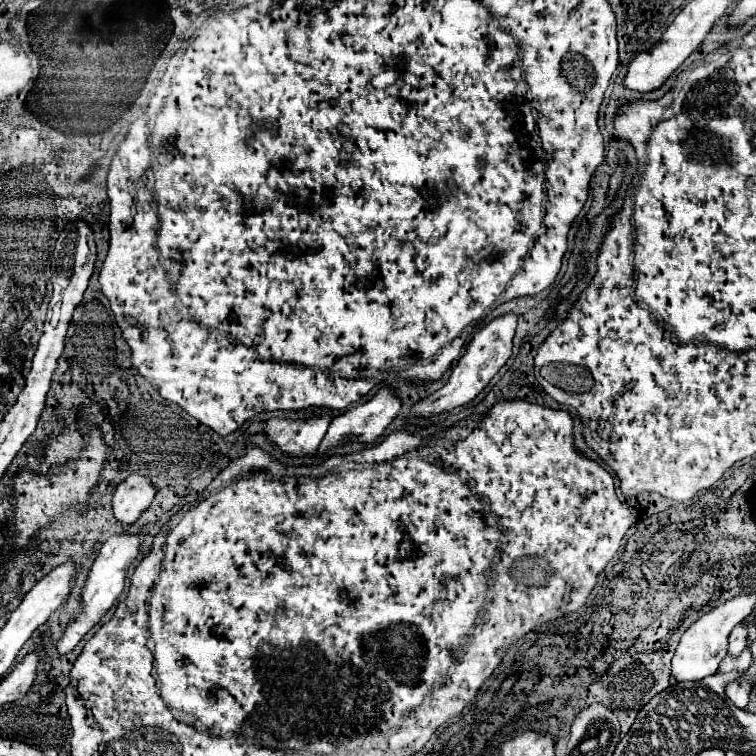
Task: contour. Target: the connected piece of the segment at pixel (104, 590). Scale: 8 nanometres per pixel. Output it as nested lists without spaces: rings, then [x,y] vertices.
[[[136,531],[136,533],[116,533],[112,535],[100,549],[94,565],[90,567],[90,575],[86,579],[86,585],[82,589],[82,613],[78,619],[70,621],[66,627],[66,633],[62,637],[62,641],[58,643],[58,651],[64,655],[70,649],[76,647],[76,643],[100,621],[100,617],[114,605],[114,601],[122,595],[124,591],[124,581],[126,581],[126,573],[130,569],[130,565],[134,563],[134,559],[140,555],[142,543],[146,539],[146,531]]]

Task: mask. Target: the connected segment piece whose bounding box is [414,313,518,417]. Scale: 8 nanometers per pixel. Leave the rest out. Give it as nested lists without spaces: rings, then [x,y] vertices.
[[[504,313],[496,319],[492,319],[484,329],[480,329],[474,335],[474,339],[468,343],[466,353],[460,357],[460,361],[452,369],[448,383],[442,389],[438,389],[434,395],[430,395],[430,397],[422,399],[420,403],[416,403],[414,413],[422,415],[422,417],[428,417],[428,415],[450,411],[458,405],[464,405],[464,403],[472,401],[490,383],[490,379],[504,367],[504,363],[510,359],[512,339],[514,339],[514,333],[516,333],[516,323],[518,323],[516,313]]]

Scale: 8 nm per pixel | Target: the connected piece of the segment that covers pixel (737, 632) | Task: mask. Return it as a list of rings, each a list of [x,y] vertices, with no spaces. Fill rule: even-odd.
[[[744,625],[734,627],[734,631],[730,633],[730,639],[728,639],[728,655],[730,657],[740,657],[740,653],[746,647],[746,635],[748,635],[748,631]]]

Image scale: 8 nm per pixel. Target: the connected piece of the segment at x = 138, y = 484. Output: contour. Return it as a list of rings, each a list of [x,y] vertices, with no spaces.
[[[132,473],[116,487],[116,493],[112,499],[116,519],[126,525],[134,523],[140,517],[140,513],[150,507],[154,495],[156,495],[156,489],[150,483],[150,479],[140,473]]]

